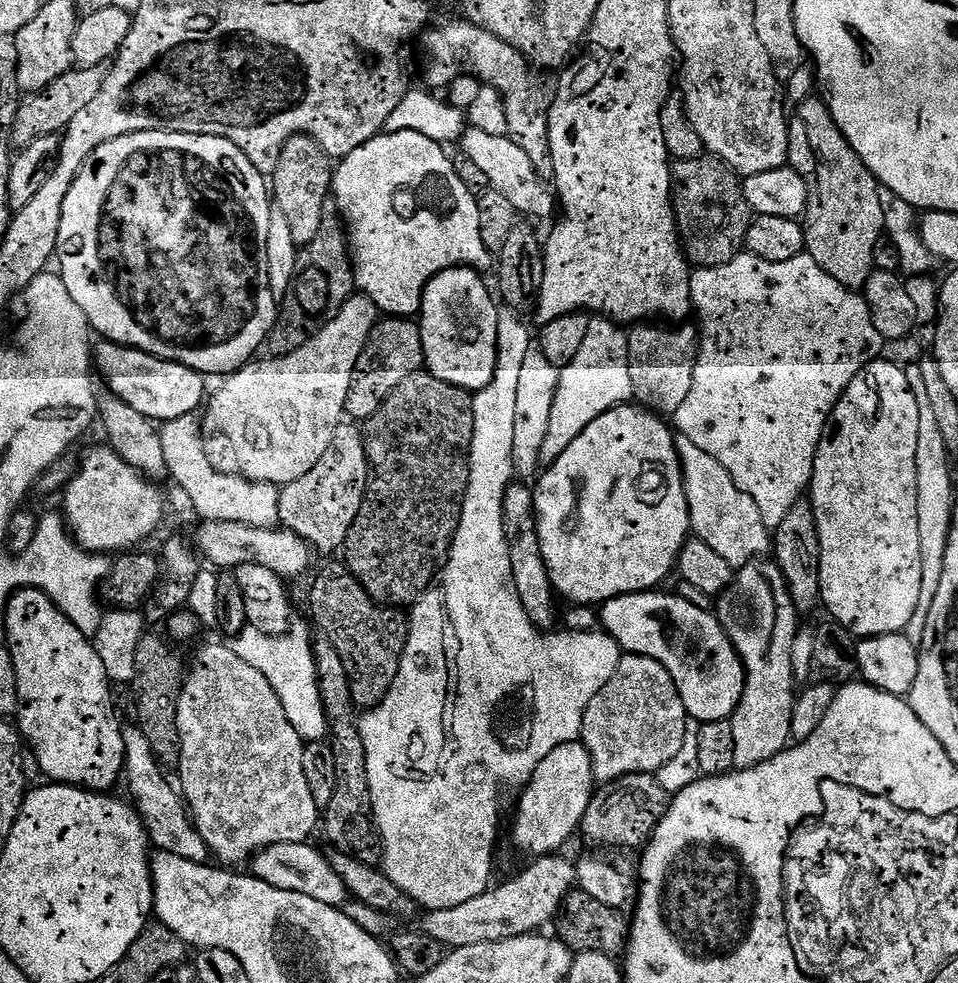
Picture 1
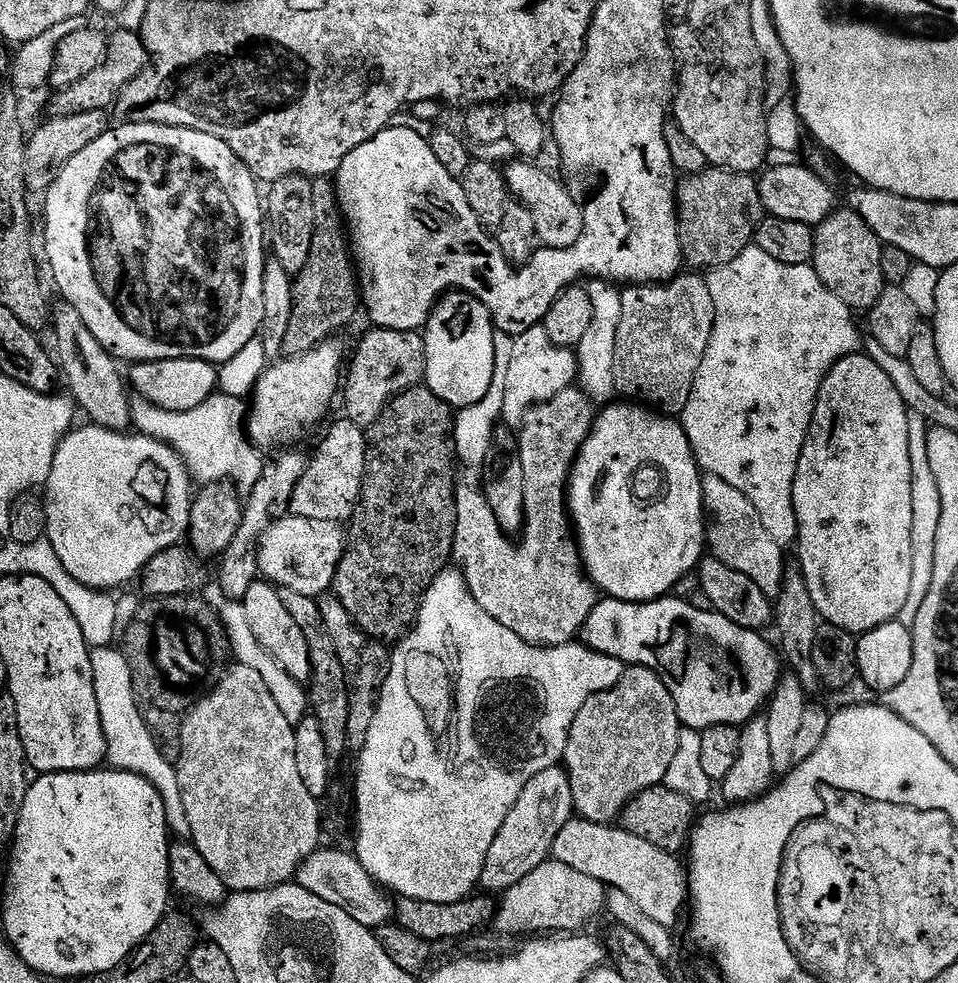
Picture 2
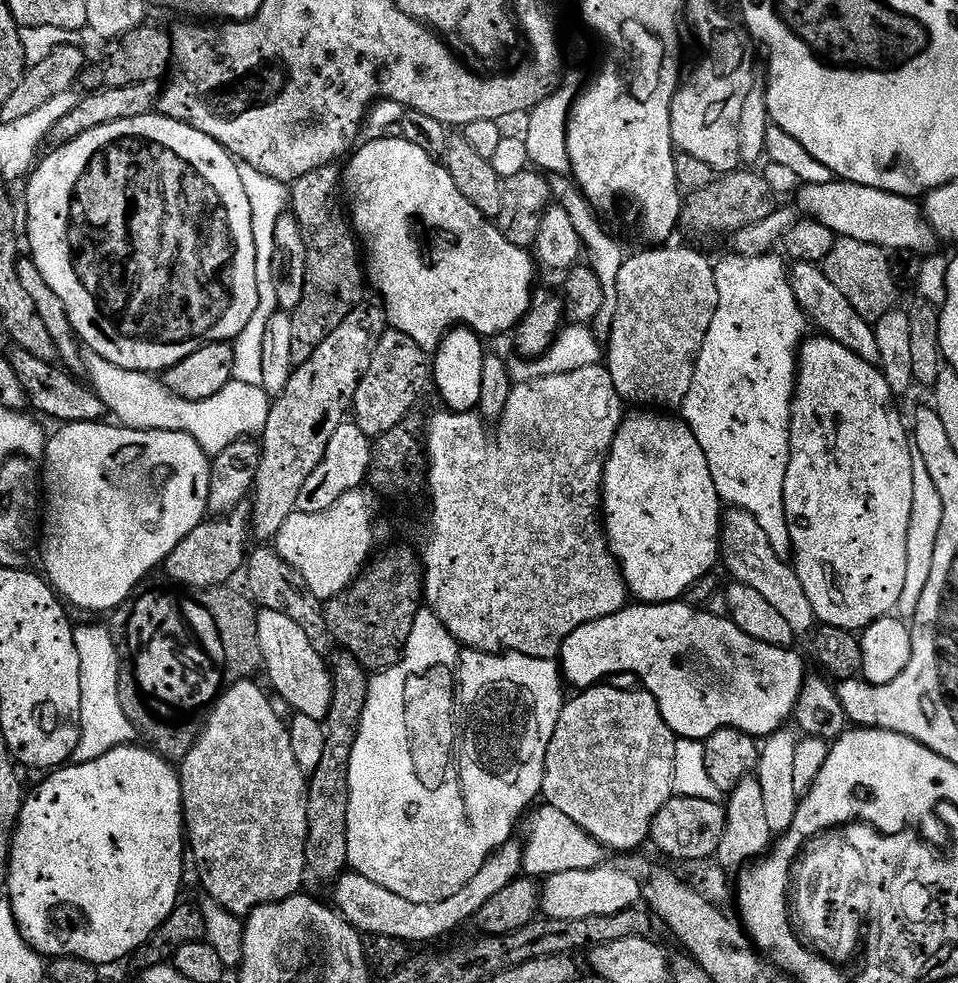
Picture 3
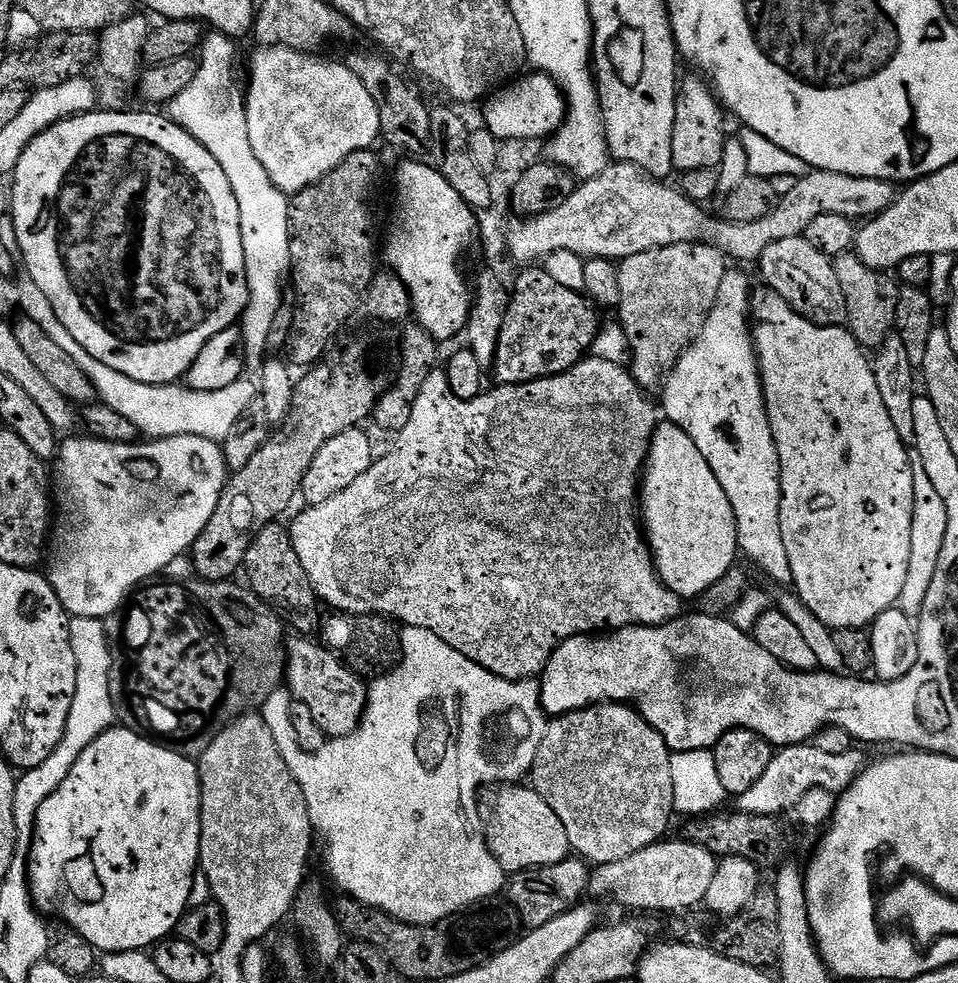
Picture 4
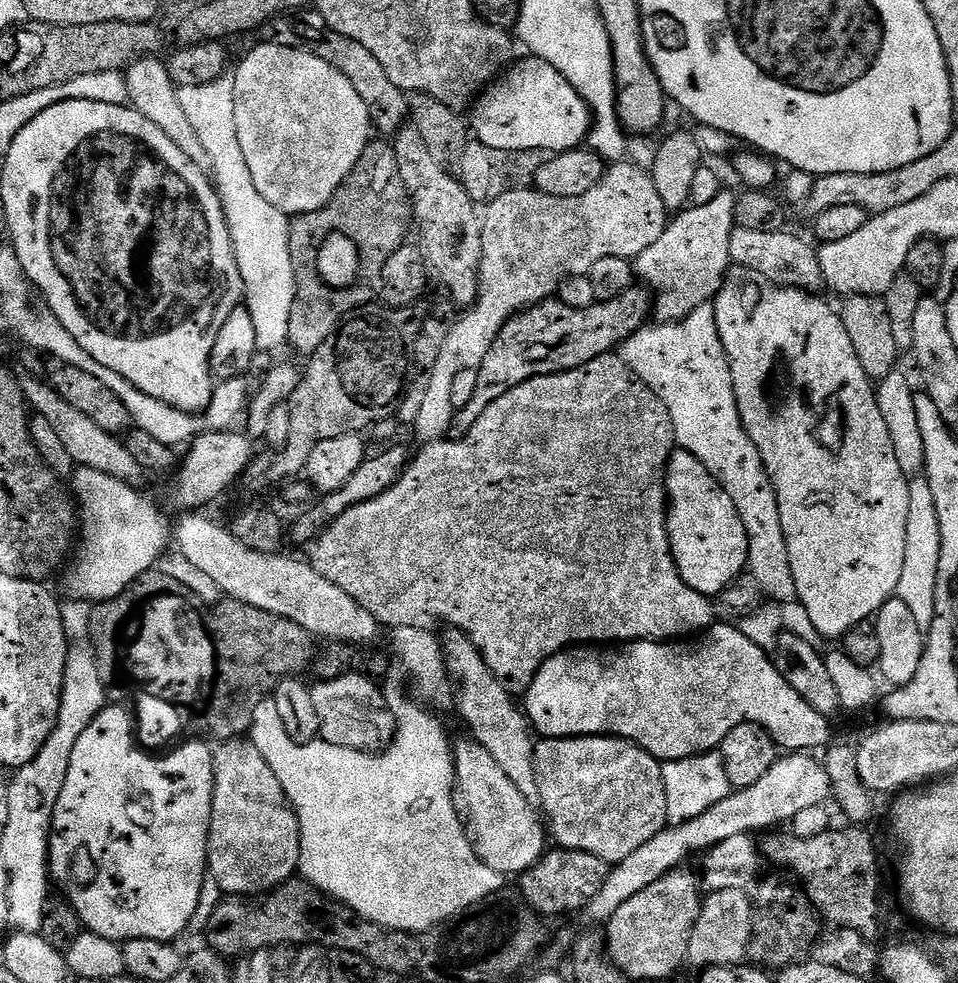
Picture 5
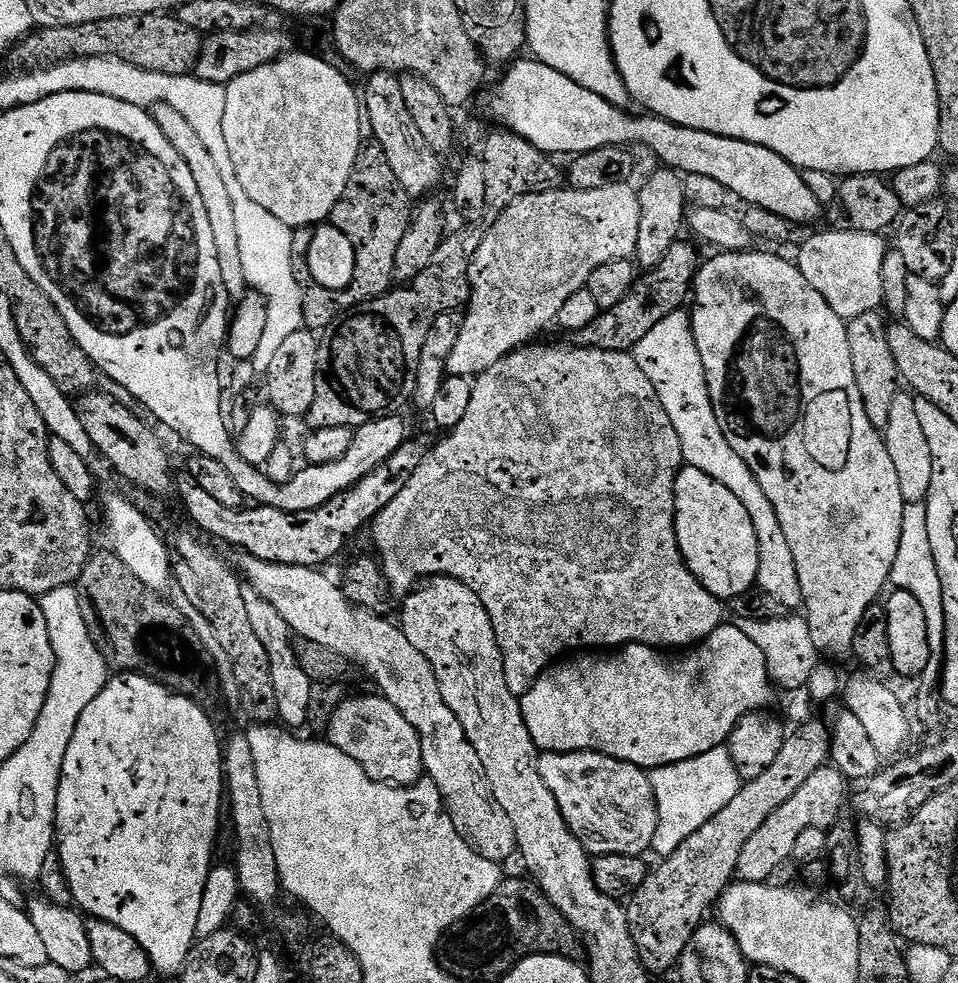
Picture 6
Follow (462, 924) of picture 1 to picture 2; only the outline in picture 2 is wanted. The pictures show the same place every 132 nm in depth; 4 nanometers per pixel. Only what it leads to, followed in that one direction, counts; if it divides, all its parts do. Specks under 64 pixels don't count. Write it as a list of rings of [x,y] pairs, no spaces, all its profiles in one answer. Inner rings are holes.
[[[550,858],[538,870],[526,874],[518,886],[510,886],[499,897],[496,905],[494,928],[501,937],[526,936],[537,934],[576,934],[584,928],[599,912],[606,908],[609,889],[598,878],[589,878],[571,866]]]

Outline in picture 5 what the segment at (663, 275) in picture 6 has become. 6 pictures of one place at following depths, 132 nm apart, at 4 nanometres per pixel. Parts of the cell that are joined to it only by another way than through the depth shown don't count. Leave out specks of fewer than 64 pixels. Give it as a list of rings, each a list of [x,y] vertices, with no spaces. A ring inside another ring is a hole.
[[[634,286],[618,298],[602,300],[585,308],[566,306],[566,302],[559,298],[549,298],[511,316],[502,330],[498,330],[494,346],[486,350],[486,358],[482,358],[480,367],[476,369],[478,386],[470,402],[466,402],[466,406],[453,415],[452,423],[448,425],[447,439],[466,438],[474,422],[482,418],[486,406],[502,398],[502,394],[514,390],[514,386],[522,386],[522,382],[539,376],[569,372],[578,366],[586,366],[586,362],[594,362],[594,358],[615,353],[639,328],[649,323],[653,312],[652,293],[647,287]]]

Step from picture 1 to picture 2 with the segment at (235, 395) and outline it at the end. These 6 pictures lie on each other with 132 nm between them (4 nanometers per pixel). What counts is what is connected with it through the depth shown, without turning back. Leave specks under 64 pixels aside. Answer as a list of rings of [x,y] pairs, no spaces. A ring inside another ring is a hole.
[[[336,338],[326,340],[305,356],[281,358],[265,368],[264,377],[256,383],[256,390],[250,397],[250,411],[246,416],[248,439],[257,448],[287,449],[284,448],[287,444],[302,439],[315,424],[323,422],[332,399],[335,396],[337,399],[342,388],[346,352],[344,356],[338,341]]]

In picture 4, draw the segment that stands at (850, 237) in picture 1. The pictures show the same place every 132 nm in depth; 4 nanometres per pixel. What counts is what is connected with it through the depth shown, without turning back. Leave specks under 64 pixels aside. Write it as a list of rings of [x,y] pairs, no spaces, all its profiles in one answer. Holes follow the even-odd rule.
[[[845,254],[835,257],[838,286],[842,286],[842,294],[848,303],[847,329],[852,337],[865,350],[875,350],[884,343],[887,336],[893,335],[896,327],[896,307],[901,285],[891,275],[881,269],[871,268],[860,261],[855,254]]]

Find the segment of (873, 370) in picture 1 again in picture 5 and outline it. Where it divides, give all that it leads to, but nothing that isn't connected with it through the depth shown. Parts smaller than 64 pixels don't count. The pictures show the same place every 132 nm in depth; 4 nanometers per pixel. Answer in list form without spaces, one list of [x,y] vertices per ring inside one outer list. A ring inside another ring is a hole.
[[[732,266],[716,294],[714,307],[718,334],[728,355],[730,378],[734,378],[734,398],[738,402],[738,414],[749,438],[754,446],[758,446],[758,454],[762,454],[762,462],[778,498],[778,514],[782,518],[782,534],[786,534],[786,554],[790,554],[790,570],[794,570],[797,601],[810,614],[820,637],[843,638],[863,620],[872,620],[880,607],[896,595],[898,578],[902,578],[902,562],[906,559],[906,514],[910,514],[910,490],[909,477],[904,475],[902,466],[898,466],[898,461],[894,459],[894,446],[890,446],[890,430],[886,430],[882,410],[878,410],[874,382],[868,377],[866,370],[862,370],[858,354],[854,354],[854,342],[850,342],[850,334],[846,334],[846,326],[842,326],[839,311],[835,307],[831,308],[826,301],[819,300],[820,298],[803,288],[784,288],[749,268]]]

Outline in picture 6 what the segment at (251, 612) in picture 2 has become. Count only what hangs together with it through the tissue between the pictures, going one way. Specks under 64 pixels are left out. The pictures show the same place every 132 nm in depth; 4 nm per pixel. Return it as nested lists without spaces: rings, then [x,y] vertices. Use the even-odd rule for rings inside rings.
[[[383,695],[347,698],[326,725],[327,743],[334,745],[342,754],[354,758],[362,770],[379,784],[410,788],[419,784],[425,775],[422,742],[418,734],[398,714],[398,710]]]

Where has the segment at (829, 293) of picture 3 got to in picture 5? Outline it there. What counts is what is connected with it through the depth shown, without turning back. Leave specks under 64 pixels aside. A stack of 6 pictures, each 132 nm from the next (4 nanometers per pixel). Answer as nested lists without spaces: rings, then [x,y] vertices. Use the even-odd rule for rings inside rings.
[[[735,227],[730,234],[730,254],[732,264],[754,270],[770,282],[781,284],[784,288],[803,288],[813,294],[825,287],[820,258],[815,247],[811,248],[804,240],[791,236],[788,230],[767,232],[766,230],[746,230]]]

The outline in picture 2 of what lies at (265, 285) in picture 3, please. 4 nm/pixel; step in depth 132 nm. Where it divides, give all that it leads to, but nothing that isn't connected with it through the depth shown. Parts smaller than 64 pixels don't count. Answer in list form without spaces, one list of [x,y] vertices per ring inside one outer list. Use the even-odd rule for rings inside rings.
[[[260,339],[246,342],[246,346],[242,346],[242,350],[238,350],[238,354],[234,354],[234,358],[230,358],[230,362],[219,365],[218,388],[221,393],[224,391],[228,396],[214,394],[210,398],[206,398],[206,402],[202,402],[202,406],[194,406],[194,410],[182,410],[181,412],[162,410],[153,404],[136,402],[132,405],[132,428],[139,435],[148,436],[151,440],[161,440],[163,444],[169,444],[182,458],[182,462],[188,467],[188,475],[197,485],[203,486],[219,480],[230,480],[240,489],[241,493],[247,494],[255,488],[258,478],[262,478],[262,470],[266,460],[265,457],[260,457],[263,456],[261,449],[248,439],[245,428],[246,404],[245,401],[243,404],[236,396],[251,397],[256,390],[256,383],[264,377],[264,370],[269,367],[269,364],[268,355]]]

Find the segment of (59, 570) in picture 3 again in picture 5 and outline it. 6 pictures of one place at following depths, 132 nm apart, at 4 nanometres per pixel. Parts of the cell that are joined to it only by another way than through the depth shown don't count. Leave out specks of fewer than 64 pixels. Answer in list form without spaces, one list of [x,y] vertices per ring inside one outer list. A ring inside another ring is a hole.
[[[220,430],[205,431],[203,434],[197,436],[195,440],[191,441],[190,447],[187,449],[187,451],[189,450],[189,452],[186,453],[185,456],[183,453],[182,463],[179,465],[178,471],[175,473],[175,476],[177,475],[176,476],[176,492],[178,495],[180,495],[180,504],[182,507],[184,507],[184,510],[203,509],[203,508],[200,508],[203,506],[203,504],[208,504],[211,502],[211,500],[218,499],[219,496],[222,495],[223,492],[226,491],[227,488],[230,487],[231,484],[235,482],[235,480],[239,481],[241,477],[243,477],[244,473],[247,472],[248,466],[249,464],[251,464],[253,455],[254,455],[254,449],[252,449],[253,441],[249,439],[247,435],[244,435],[244,434],[241,434],[241,436],[228,436],[228,435],[232,435],[232,434],[225,434],[223,431],[220,431]],[[77,467],[70,477],[70,492],[78,505],[78,543],[67,565],[67,595],[73,600],[89,602],[113,599],[126,591],[140,575],[154,568],[157,563],[155,560],[163,554],[164,547],[170,544],[170,520],[168,524],[159,506],[150,497],[143,496],[129,481],[102,474],[98,470]]]

